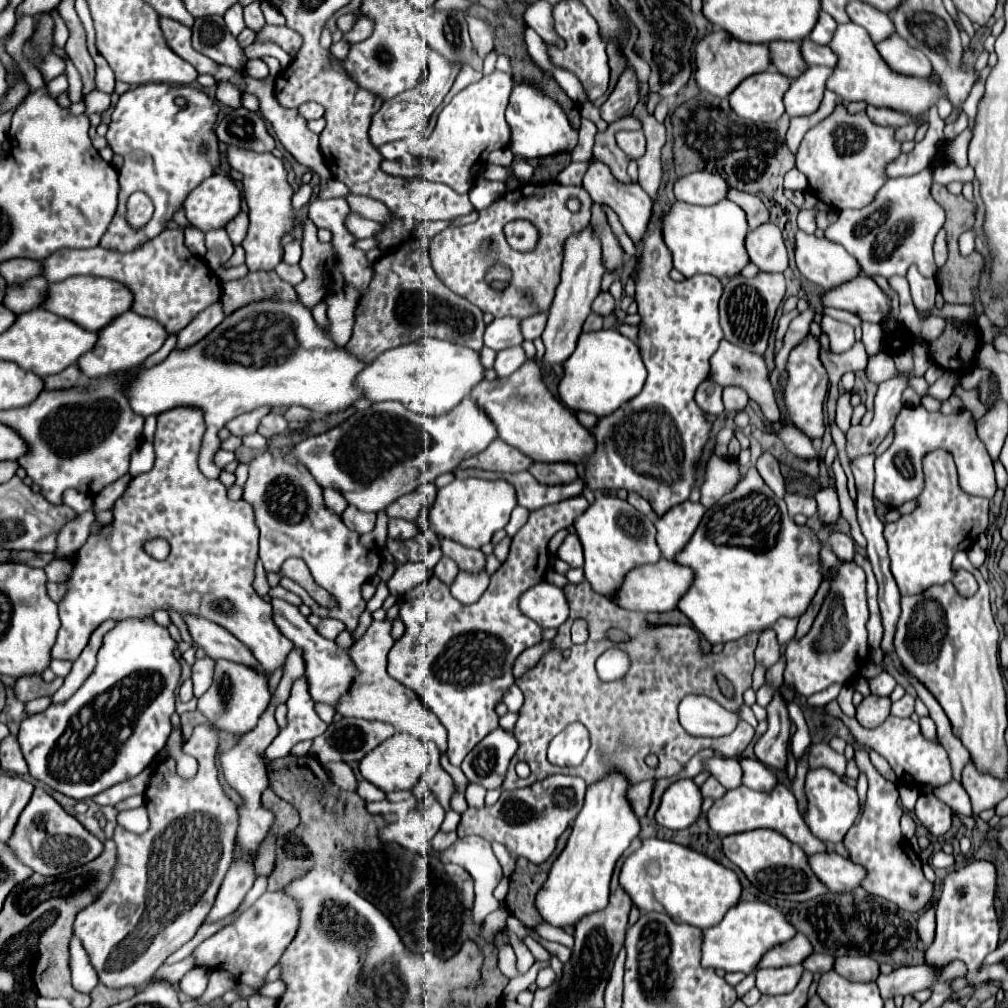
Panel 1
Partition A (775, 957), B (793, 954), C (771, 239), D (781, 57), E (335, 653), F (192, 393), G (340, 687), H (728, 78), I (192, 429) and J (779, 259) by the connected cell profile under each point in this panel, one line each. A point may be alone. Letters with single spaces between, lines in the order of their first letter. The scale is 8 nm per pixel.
A B
C J
D
E G
F
H
I

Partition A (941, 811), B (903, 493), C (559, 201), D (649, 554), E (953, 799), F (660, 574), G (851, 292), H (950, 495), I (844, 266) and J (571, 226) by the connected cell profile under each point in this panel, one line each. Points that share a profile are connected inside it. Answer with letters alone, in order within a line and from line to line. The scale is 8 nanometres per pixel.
A
B
C J
D
E
F
G
H
I

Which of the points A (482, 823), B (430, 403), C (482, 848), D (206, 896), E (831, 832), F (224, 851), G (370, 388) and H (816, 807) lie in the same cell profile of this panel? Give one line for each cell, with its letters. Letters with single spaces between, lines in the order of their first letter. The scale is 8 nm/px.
A
B G
C
D F
E H

